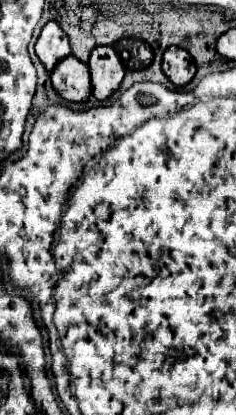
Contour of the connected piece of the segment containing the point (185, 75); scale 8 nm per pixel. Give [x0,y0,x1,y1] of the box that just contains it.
[163,46,195,86]

